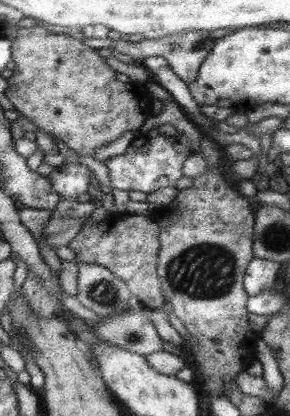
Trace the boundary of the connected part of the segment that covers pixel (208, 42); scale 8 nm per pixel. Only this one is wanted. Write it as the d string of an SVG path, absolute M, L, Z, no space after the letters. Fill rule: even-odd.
M192 30L191 32L182 32L180 34L174 34L173 36L164 36L157 40L144 40L136 42L124 41L119 39L111 40L110 38L89 38L84 39L83 44L94 50L100 50L101 48L109 49L111 52L120 53L122 55L129 56L135 60L136 63L146 59L147 57L160 56L166 60L167 66L174 72L174 75L178 76L185 84L195 82L197 71L200 64L208 57L208 54L215 46L215 40L208 38L208 33L201 33Z

